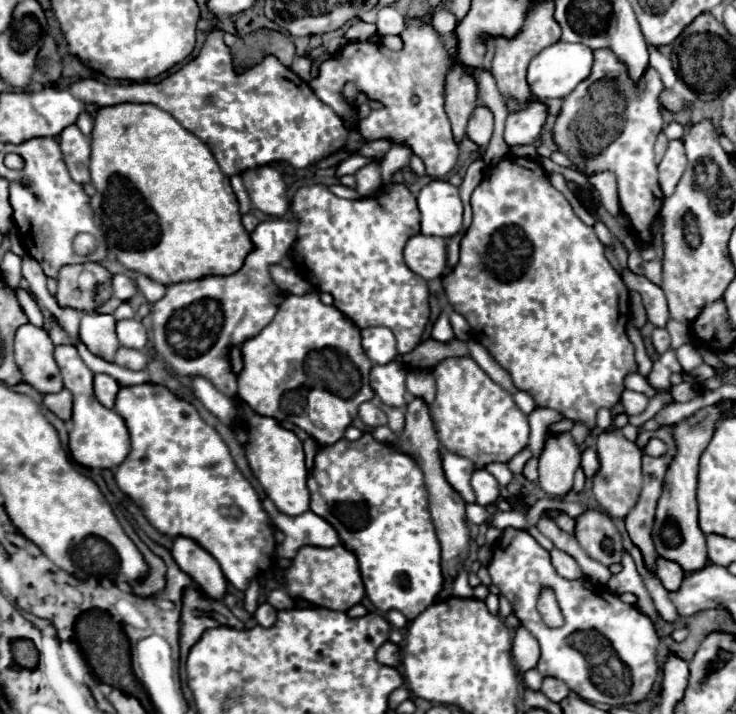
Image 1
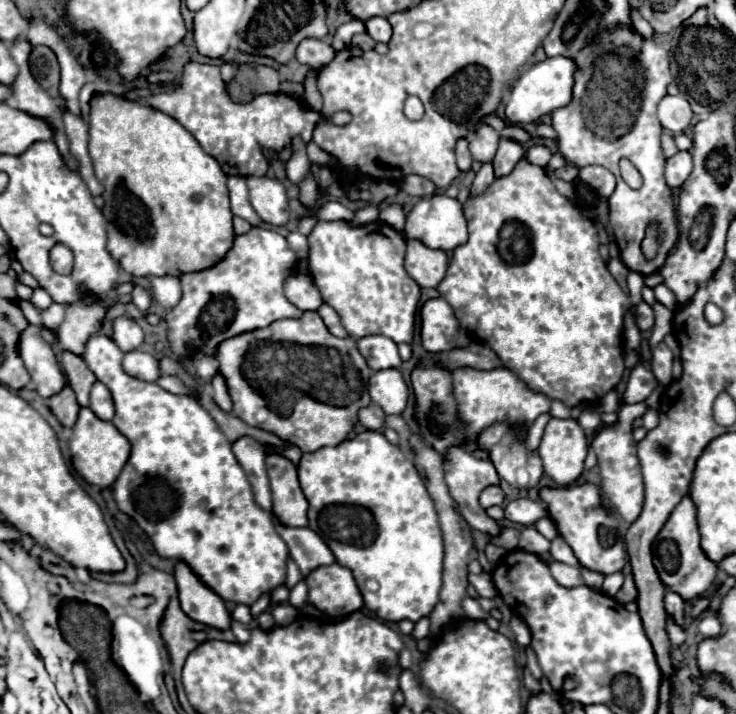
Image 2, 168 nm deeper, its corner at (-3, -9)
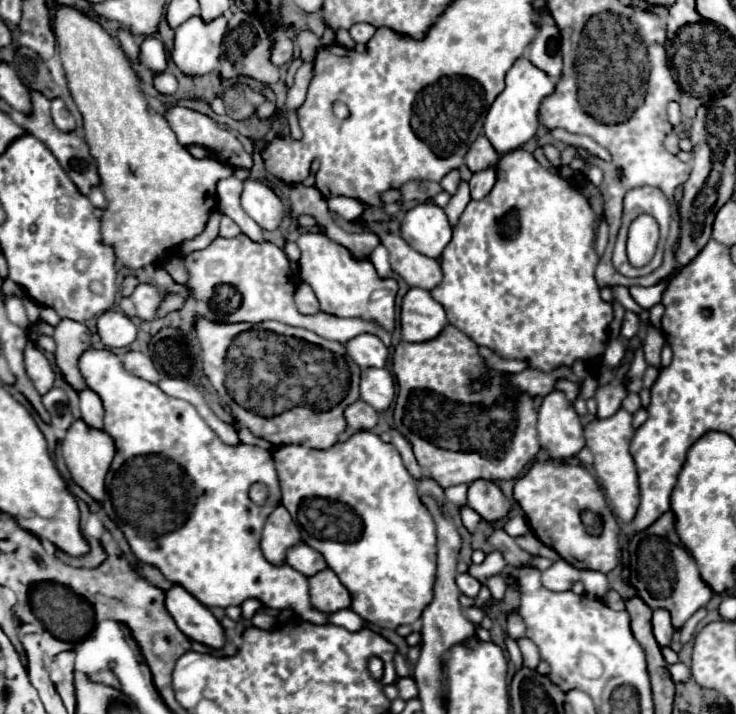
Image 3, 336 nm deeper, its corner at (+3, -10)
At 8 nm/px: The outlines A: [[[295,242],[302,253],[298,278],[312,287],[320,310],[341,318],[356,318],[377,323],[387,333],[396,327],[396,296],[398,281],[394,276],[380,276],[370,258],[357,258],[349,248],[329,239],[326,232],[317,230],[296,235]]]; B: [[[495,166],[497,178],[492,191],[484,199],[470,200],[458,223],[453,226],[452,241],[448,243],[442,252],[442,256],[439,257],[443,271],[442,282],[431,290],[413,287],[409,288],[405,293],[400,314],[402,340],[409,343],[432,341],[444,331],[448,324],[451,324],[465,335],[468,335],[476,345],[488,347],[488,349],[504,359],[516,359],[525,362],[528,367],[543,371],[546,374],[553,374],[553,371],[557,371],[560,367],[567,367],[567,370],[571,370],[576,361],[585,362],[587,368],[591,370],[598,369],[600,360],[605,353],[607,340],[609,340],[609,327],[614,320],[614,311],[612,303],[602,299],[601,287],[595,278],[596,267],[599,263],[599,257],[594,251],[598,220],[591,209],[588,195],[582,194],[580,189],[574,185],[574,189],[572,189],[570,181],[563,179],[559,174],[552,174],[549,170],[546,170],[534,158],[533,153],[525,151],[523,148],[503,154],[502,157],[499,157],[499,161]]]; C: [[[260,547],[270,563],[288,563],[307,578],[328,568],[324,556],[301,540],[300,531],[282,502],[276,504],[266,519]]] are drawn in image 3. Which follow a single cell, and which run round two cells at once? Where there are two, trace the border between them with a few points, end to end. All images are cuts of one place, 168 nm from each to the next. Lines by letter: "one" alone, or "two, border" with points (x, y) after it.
A: one
B: two, border (430, 290), (431, 296), (444, 309), (449, 323)
C: two, border (301, 540), (292, 544), (286, 550), (285, 562)

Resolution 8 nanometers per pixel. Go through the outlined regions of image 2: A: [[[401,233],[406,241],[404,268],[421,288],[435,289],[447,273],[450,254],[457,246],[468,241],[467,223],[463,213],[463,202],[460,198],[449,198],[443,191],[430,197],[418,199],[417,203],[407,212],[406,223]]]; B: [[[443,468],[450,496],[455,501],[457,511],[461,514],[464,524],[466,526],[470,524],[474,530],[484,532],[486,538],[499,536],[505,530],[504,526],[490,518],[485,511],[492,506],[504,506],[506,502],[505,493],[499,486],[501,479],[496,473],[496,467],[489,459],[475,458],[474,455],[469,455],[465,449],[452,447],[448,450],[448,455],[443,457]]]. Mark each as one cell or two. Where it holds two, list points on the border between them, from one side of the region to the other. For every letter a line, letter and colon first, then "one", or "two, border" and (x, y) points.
A: two, border (407, 241), (409, 239), (418, 239), (429, 247), (442, 249), (449, 254)
B: two, border (498, 485), (487, 485), (477, 494), (478, 502), (485, 508)

